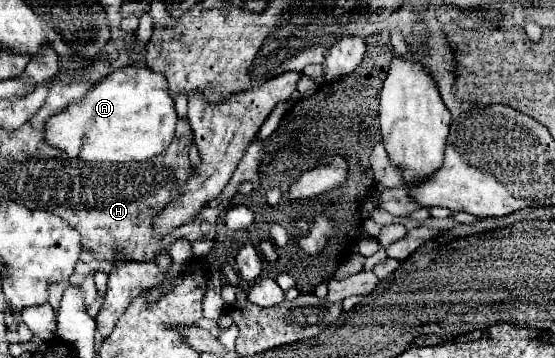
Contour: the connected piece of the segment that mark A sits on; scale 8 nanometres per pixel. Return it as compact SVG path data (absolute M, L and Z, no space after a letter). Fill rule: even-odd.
M127 66L111 72L67 110L47 120L47 142L73 158L93 162L133 162L161 154L175 138L175 102L161 72Z

